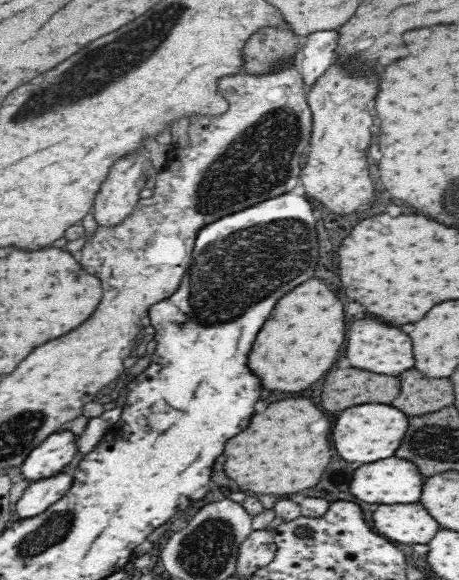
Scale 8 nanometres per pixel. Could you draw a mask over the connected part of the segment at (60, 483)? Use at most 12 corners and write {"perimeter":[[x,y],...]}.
{"perimeter":[[69,472],[31,482],[16,503],[20,518],[42,514],[66,495]]}

